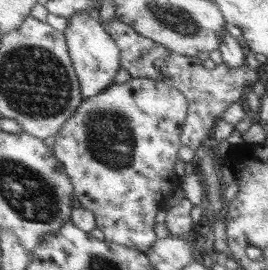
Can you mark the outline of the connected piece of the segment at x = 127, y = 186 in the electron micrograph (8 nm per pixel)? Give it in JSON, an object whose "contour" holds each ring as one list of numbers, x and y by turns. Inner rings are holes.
{"contour":[[132,78,125,83,114,83,109,89,106,89,102,94,87,98,82,103,82,106,77,110,77,113,70,118,64,125,64,128,57,134,55,143,53,144,54,153,58,156,58,161,66,167,66,173,73,179,78,200,82,207,86,207,92,212,95,212,99,229,103,231,106,238,112,242,122,243,123,245,134,247,147,253,153,249,153,246,158,243,158,234,156,234,156,220,158,220,158,212,171,202,171,198,183,186,184,178,176,174,176,164,181,161,180,150,183,145,183,130,189,117,189,100,186,94,179,88,169,85,166,82,150,79,150,78]]}

